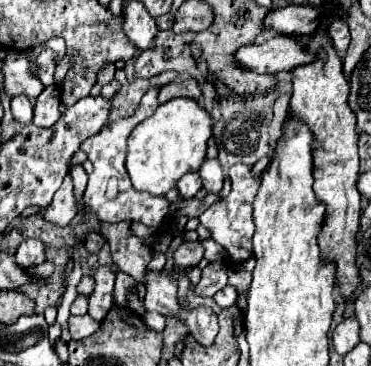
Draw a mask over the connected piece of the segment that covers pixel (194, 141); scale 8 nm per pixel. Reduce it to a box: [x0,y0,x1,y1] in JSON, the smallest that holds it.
[125,99,213,199]

